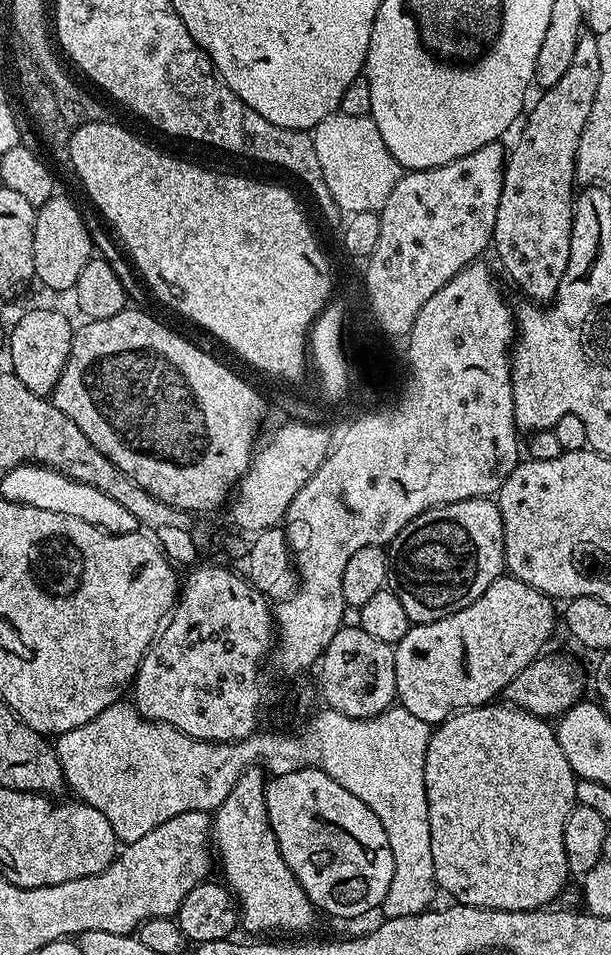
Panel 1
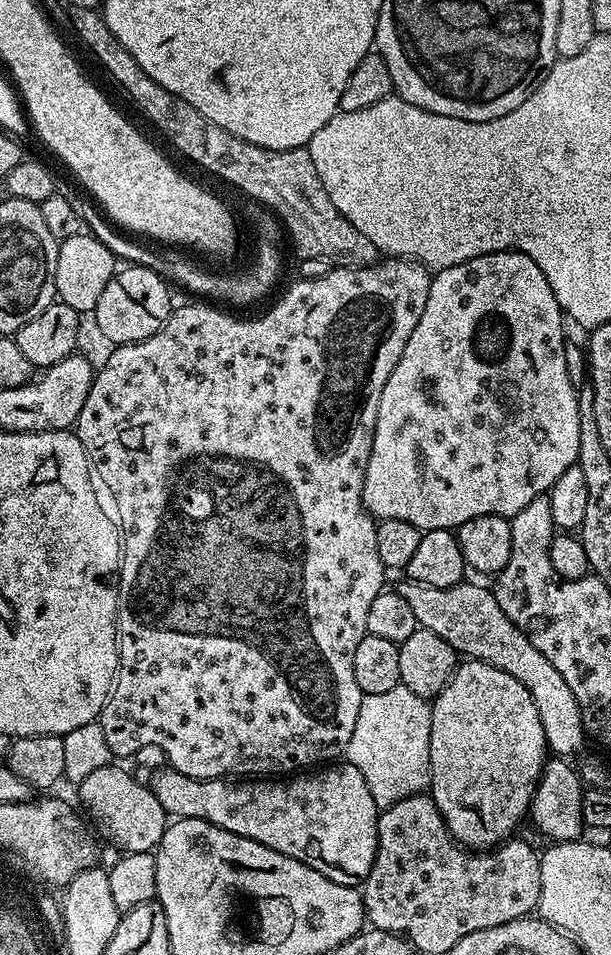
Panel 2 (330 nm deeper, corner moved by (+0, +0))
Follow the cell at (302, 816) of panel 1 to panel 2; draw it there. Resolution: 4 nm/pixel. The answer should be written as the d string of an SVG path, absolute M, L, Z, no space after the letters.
M336 762L291 778L252 778L247 782L233 782L228 778L199 780L182 774L177 768L163 767L153 774L150 789L169 817L209 820L214 826L222 826L222 830L230 830L230 834L262 842L262 846L270 846L270 850L278 850L278 854L286 854L339 884L359 885L374 866L378 809L374 794L370 794L370 786L366 786L366 778L362 778L358 766Z

